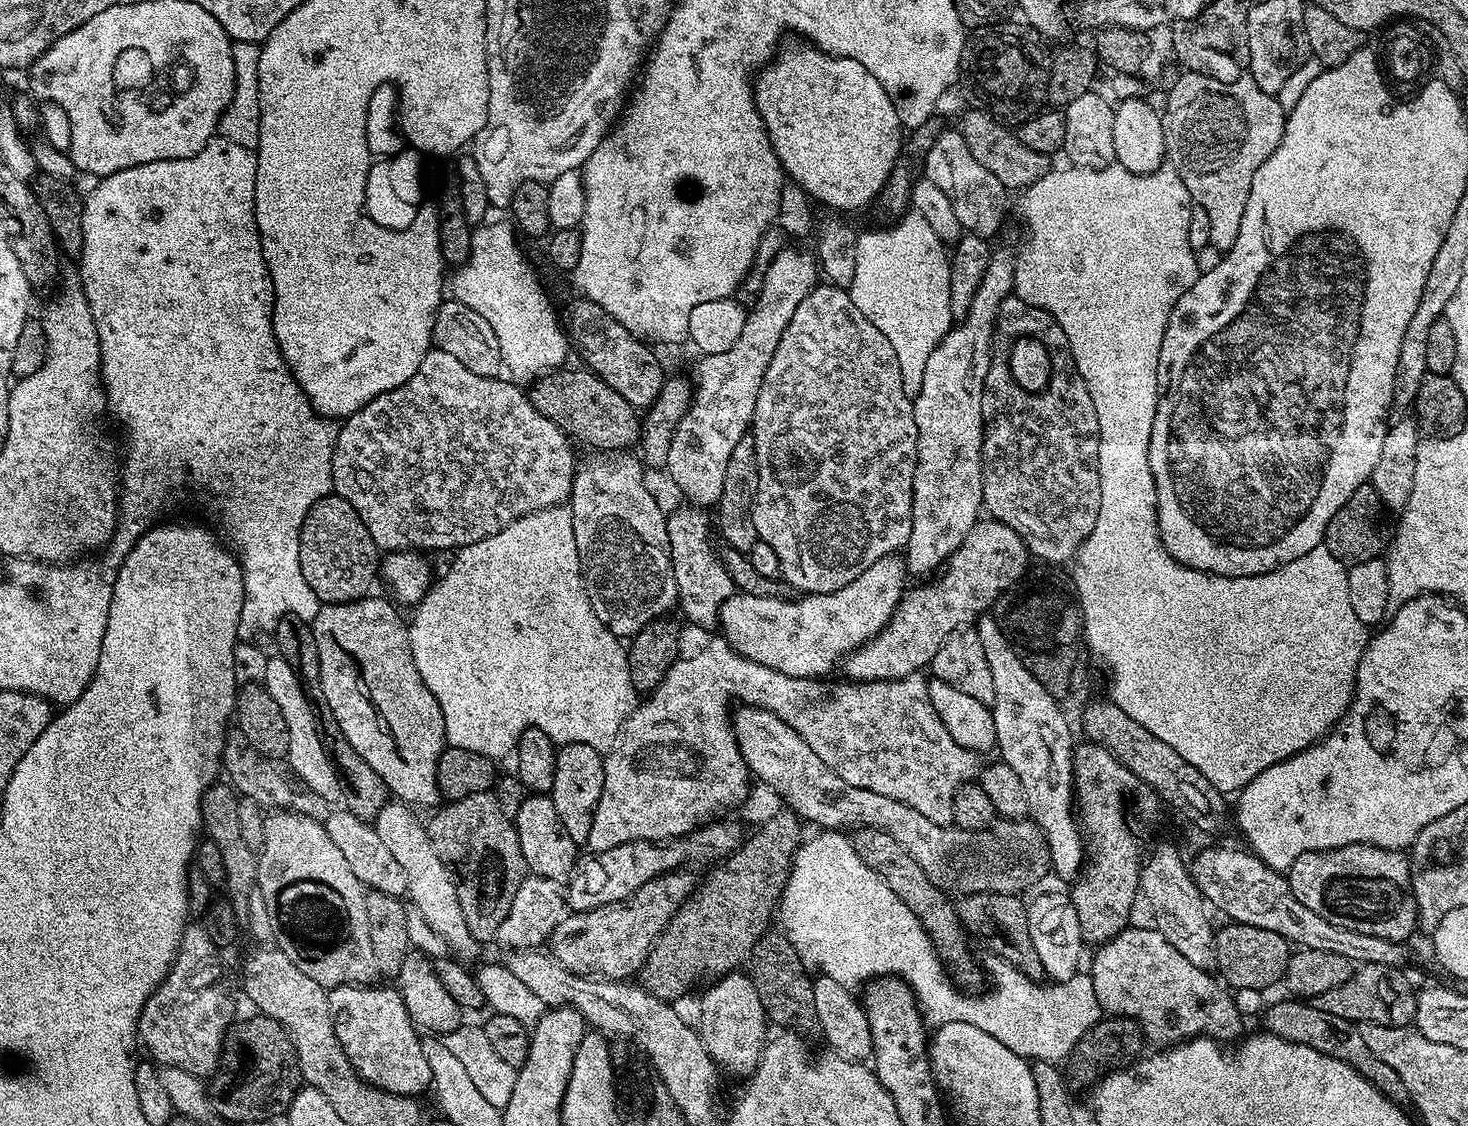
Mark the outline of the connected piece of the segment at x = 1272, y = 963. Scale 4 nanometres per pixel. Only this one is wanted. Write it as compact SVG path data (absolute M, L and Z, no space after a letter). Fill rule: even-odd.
M1233 922L1225 923L1225 925L1225 928L1215 929L1215 967L1218 972L1220 970L1219 975L1236 990L1240 988L1268 990L1271 984L1279 985L1284 979L1284 971L1288 965L1289 940L1281 934L1258 929L1256 926Z

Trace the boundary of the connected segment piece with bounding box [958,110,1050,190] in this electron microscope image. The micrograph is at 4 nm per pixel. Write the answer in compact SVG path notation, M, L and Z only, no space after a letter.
M983 111L966 113L958 124L958 131L962 138L966 138L970 154L974 154L974 158L978 158L978 162L982 162L982 166L986 166L986 170L998 178L998 182L1002 182L1009 190L1023 190L1050 171L1049 157L1043 156L1038 150L1030 150L1030 146L1021 142L1013 129L1012 132L1008 129L1011 127L1007 123L1001 122L991 111Z

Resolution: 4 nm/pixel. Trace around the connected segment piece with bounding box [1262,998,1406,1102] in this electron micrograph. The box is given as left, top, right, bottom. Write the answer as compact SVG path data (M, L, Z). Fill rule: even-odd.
M1300 998L1287 999L1278 1001L1272 1009L1269 1007L1263 1013L1263 1027L1267 1031L1286 1042L1310 1046L1330 1058L1338 1058L1349 1064L1351 1068L1357 1068L1379 1092L1383 1092L1391 1100L1400 1102L1405 1099L1406 1093L1402 1078L1398 1078L1398 1074L1390 1070L1386 1062L1382 1062L1370 1051L1370 1046L1366 1046L1366 1038L1362 1038L1360 1028L1353 1021L1338 1018L1338 1014L1326 1014L1326 1010L1318 1010L1315 1003L1305 1002Z

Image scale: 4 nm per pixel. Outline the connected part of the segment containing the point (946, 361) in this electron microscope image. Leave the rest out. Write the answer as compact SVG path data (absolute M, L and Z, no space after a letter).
M999 250L993 251L988 259L978 294L970 302L964 319L953 323L952 329L938 342L934 354L926 362L926 374L922 374L922 386L914 394L914 426L916 427L916 473L912 479L912 529L906 545L906 572L909 577L932 578L948 563L948 557L962 546L966 534L982 516L984 495L982 494L982 442L984 441L984 419L982 398L984 379L992 357L992 335L996 329L996 311L1002 302L1013 295L1015 259Z

